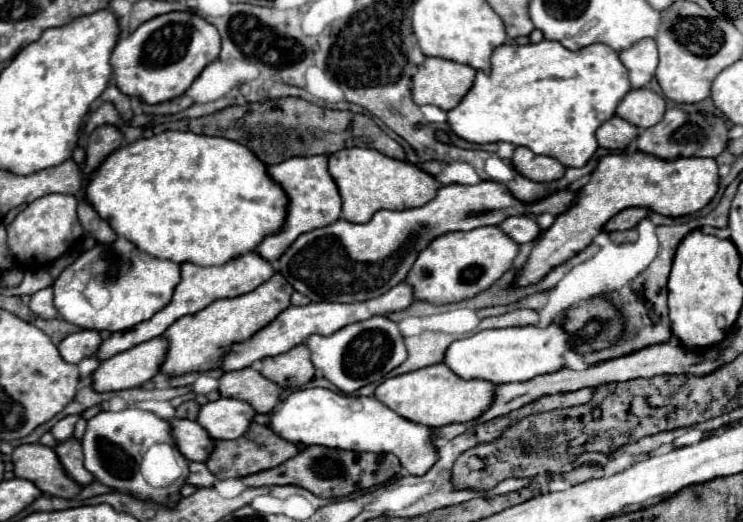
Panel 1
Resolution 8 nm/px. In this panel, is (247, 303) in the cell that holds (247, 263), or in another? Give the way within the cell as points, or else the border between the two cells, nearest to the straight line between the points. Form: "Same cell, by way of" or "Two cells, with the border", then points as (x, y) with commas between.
Two cells, with the border (228, 298), (247, 294), (267, 280)

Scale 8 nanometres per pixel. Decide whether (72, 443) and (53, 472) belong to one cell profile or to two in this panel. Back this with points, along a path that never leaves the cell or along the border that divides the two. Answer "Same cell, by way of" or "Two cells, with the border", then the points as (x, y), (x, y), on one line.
Two cells, with the border (54, 449), (66, 474), (73, 478), (81, 487)

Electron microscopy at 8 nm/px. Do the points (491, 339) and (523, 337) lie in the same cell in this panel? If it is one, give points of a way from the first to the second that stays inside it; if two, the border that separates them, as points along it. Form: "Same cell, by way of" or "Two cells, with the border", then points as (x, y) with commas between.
Same cell, by way of (507, 338)

